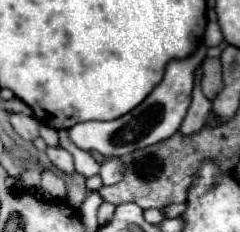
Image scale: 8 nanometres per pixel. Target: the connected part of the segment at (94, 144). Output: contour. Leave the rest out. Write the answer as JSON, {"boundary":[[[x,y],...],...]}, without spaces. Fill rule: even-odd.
{"boundary":[[[200,45],[192,55],[184,59],[172,59],[166,65],[164,79],[156,89],[130,113],[114,119],[114,121],[86,121],[76,123],[68,129],[70,139],[84,151],[98,151],[102,155],[128,155],[140,147],[154,145],[158,141],[174,135],[190,107],[190,93],[194,89],[194,71],[202,65],[206,57],[206,47]],[[186,77],[188,77],[188,95],[186,95]]]}

